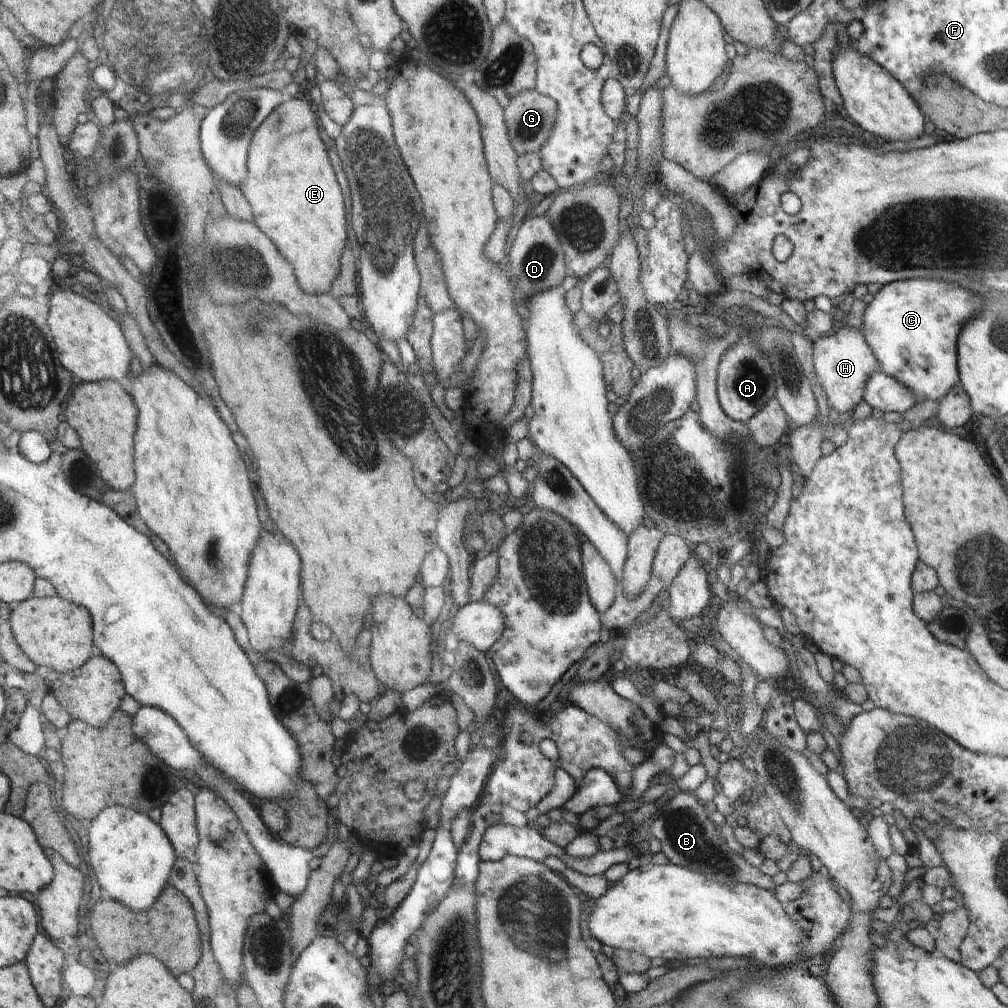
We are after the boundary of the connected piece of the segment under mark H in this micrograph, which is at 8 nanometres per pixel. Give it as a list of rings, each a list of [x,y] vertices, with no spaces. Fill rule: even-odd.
[[[844,326],[836,333],[821,336],[813,343],[814,372],[818,384],[826,392],[829,408],[839,412],[833,418],[846,420],[860,404],[866,393],[866,384],[874,372],[881,370],[881,364],[870,348],[862,331]]]

